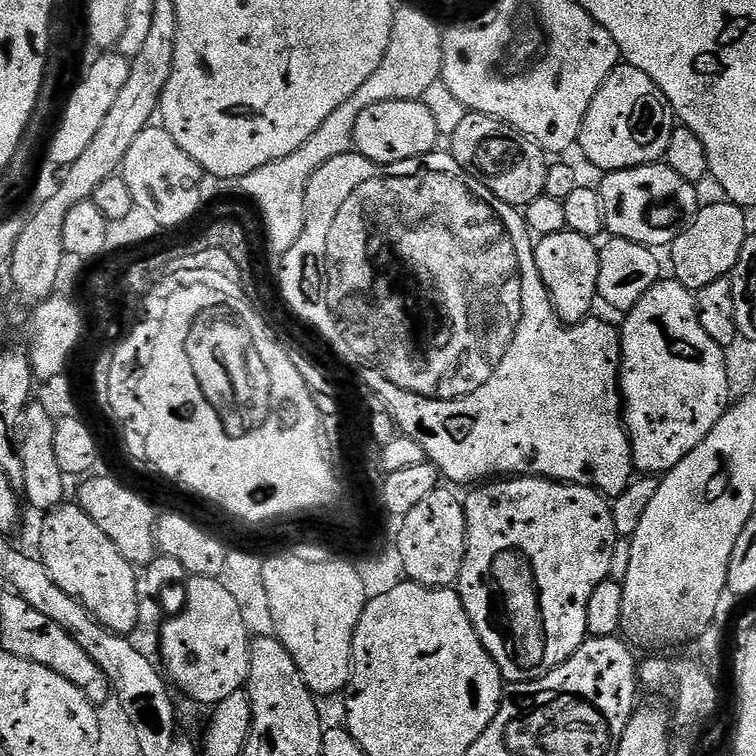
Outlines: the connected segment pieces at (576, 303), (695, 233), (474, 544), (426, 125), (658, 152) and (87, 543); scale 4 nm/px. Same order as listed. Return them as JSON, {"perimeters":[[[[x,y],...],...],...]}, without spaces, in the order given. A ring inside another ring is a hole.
{"perimeters":[[[[559,232],[539,237],[535,241],[536,265],[538,274],[546,286],[549,298],[556,311],[556,316],[564,324],[581,324],[593,315],[592,307],[598,304],[598,266],[600,265],[600,248],[589,237],[573,232]]],[[[705,203],[697,211],[694,219],[688,223],[687,228],[680,232],[675,242],[670,245],[671,275],[694,294],[700,292],[702,286],[710,286],[710,282],[731,277],[742,254],[742,246],[748,241],[750,235],[748,220],[744,217],[747,216],[745,209],[739,204],[723,203]]],[[[508,478],[503,482],[488,482],[483,486],[473,487],[469,492],[472,493],[468,497],[465,495],[462,500],[468,527],[466,554],[458,581],[462,606],[466,606],[466,614],[474,626],[482,646],[486,646],[490,658],[494,658],[494,662],[500,668],[500,672],[508,684],[524,684],[528,680],[537,680],[550,670],[554,670],[562,662],[569,660],[578,650],[578,646],[582,646],[589,637],[586,626],[586,606],[590,602],[590,594],[594,594],[594,586],[598,586],[598,582],[609,579],[610,558],[614,554],[614,546],[618,539],[614,530],[611,503],[595,488],[543,478]]],[[[423,99],[391,100],[366,106],[366,110],[358,114],[358,122],[354,122],[352,143],[355,151],[367,160],[376,164],[393,164],[435,152],[435,139],[439,134],[438,123],[424,105]]],[[[621,62],[602,82],[590,110],[586,110],[578,149],[604,174],[637,168],[663,161],[673,127],[674,113],[666,94],[642,70]]],[[[65,502],[59,508],[53,508],[51,512],[43,517],[44,525],[40,528],[40,552],[38,558],[46,566],[46,570],[50,574],[50,578],[58,586],[62,586],[62,590],[66,590],[66,594],[70,594],[70,598],[74,598],[78,602],[82,602],[82,606],[86,606],[86,610],[96,619],[102,626],[106,626],[112,632],[121,634],[132,634],[136,628],[136,623],[140,620],[140,596],[136,593],[136,582],[138,586],[138,576],[136,580],[137,569],[126,558],[122,558],[122,554],[118,550],[118,546],[114,546],[114,542],[110,542],[110,538],[106,538],[106,534],[102,534],[102,530],[98,530],[98,526],[94,522],[94,518],[90,518],[90,514],[86,514],[80,509],[79,503]]]]}

